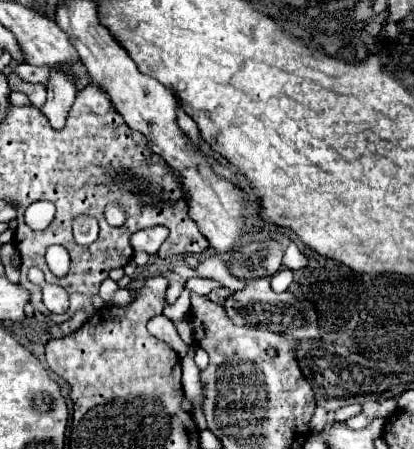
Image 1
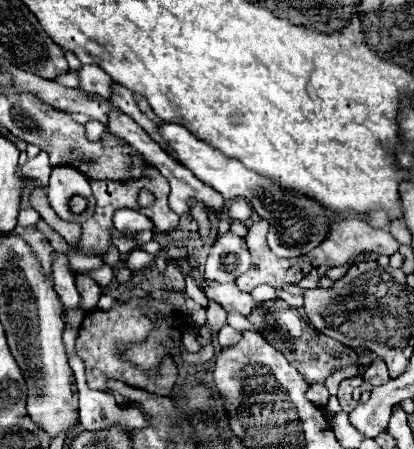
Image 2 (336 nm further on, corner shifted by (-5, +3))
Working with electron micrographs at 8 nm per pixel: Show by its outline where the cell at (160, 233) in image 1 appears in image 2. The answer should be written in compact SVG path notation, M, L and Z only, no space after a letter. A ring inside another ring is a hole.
M118 210L114 214L114 228L118 232L140 232L140 230L154 230L150 218L136 210Z

